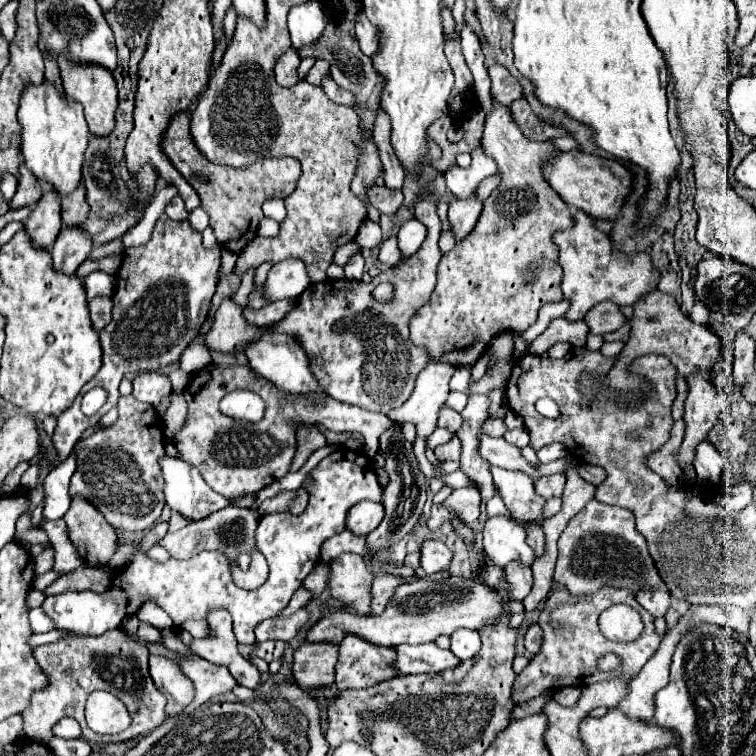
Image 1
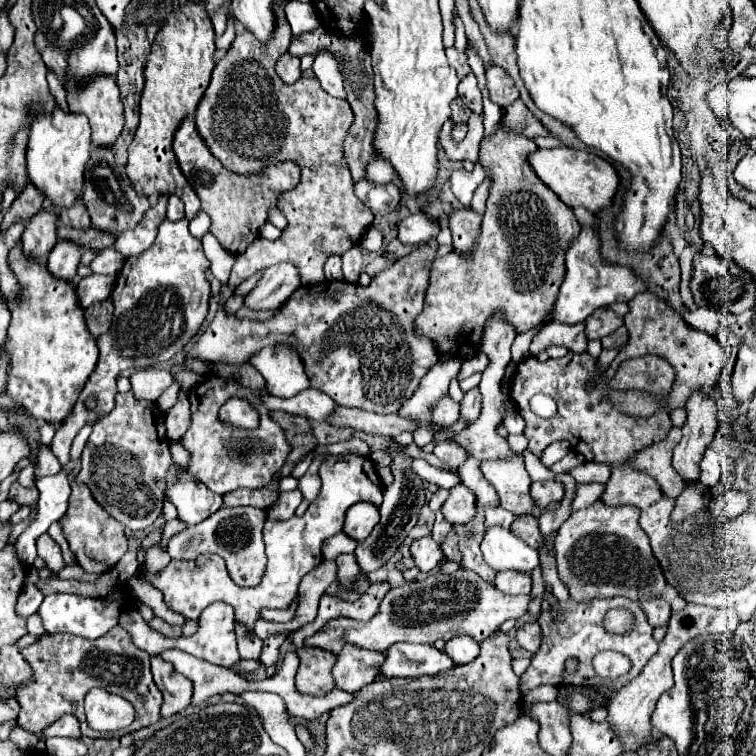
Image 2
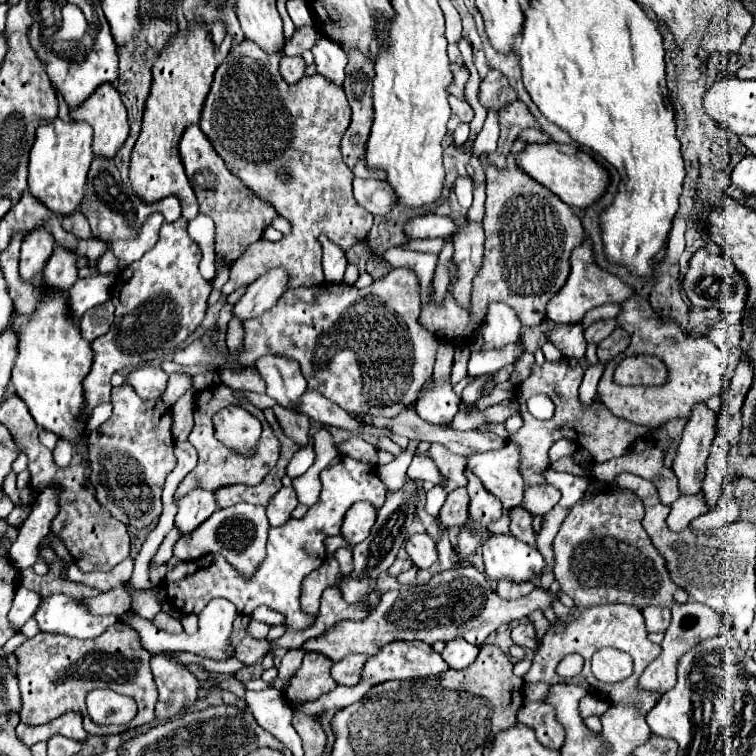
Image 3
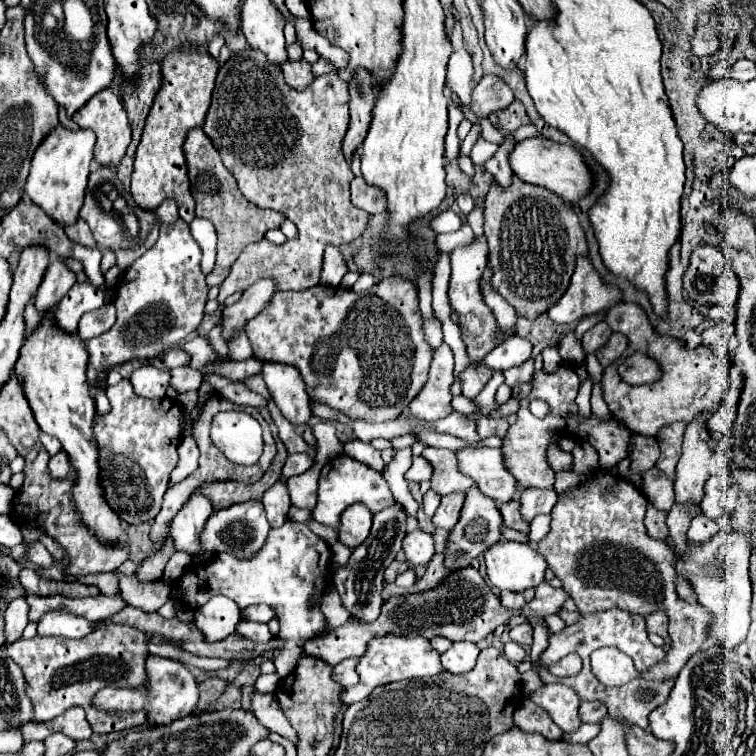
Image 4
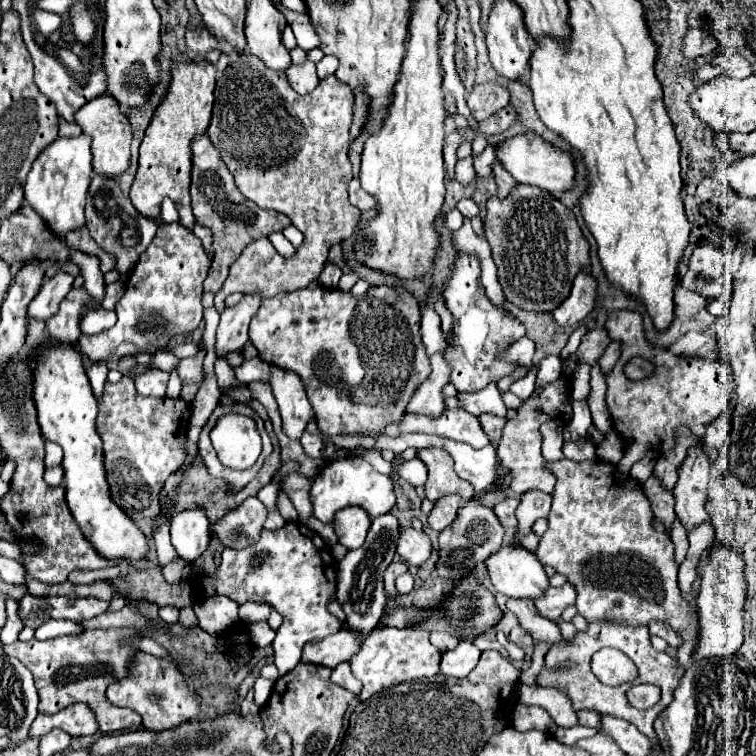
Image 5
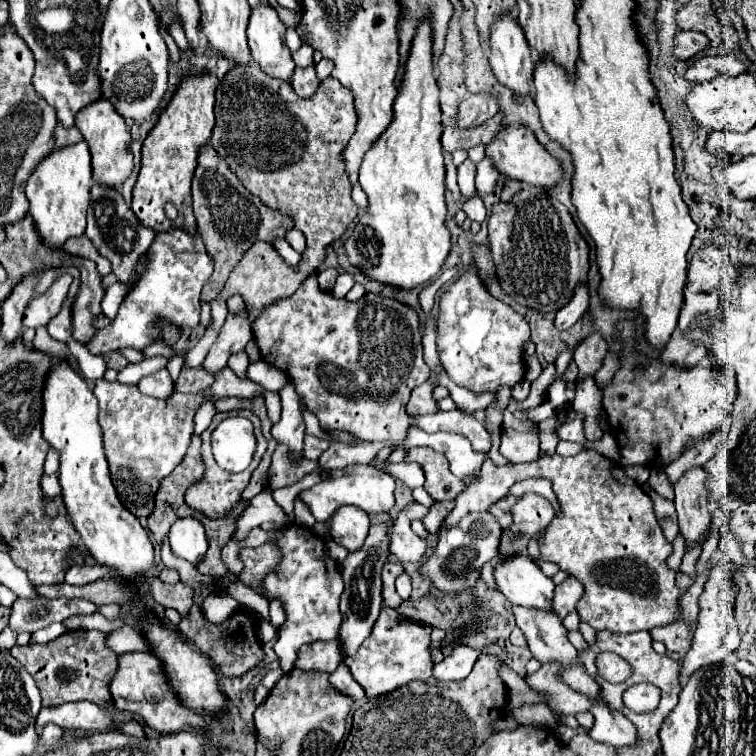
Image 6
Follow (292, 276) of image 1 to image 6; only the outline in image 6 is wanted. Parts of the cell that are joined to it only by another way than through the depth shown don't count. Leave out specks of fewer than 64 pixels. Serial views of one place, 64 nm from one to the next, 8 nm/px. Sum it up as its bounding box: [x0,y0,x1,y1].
[202,306,252,374]

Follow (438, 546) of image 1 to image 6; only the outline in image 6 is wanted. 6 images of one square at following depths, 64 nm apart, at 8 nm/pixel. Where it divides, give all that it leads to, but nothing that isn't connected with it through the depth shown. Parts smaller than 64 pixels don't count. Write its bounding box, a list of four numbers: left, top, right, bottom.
[390,502,429,562]

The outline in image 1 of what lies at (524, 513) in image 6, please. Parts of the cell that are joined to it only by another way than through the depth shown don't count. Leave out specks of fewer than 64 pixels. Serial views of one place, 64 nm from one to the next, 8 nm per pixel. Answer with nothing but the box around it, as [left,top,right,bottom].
[534,472,566,500]

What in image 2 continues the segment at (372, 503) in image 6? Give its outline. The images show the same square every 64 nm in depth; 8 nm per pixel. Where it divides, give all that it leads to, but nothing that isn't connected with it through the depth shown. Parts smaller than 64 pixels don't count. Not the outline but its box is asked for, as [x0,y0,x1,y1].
[136,454,382,630]

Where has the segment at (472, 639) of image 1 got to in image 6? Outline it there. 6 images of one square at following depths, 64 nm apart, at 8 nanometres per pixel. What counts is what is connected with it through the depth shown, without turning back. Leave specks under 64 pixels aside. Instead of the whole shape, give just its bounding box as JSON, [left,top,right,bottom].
[434,644,480,680]

